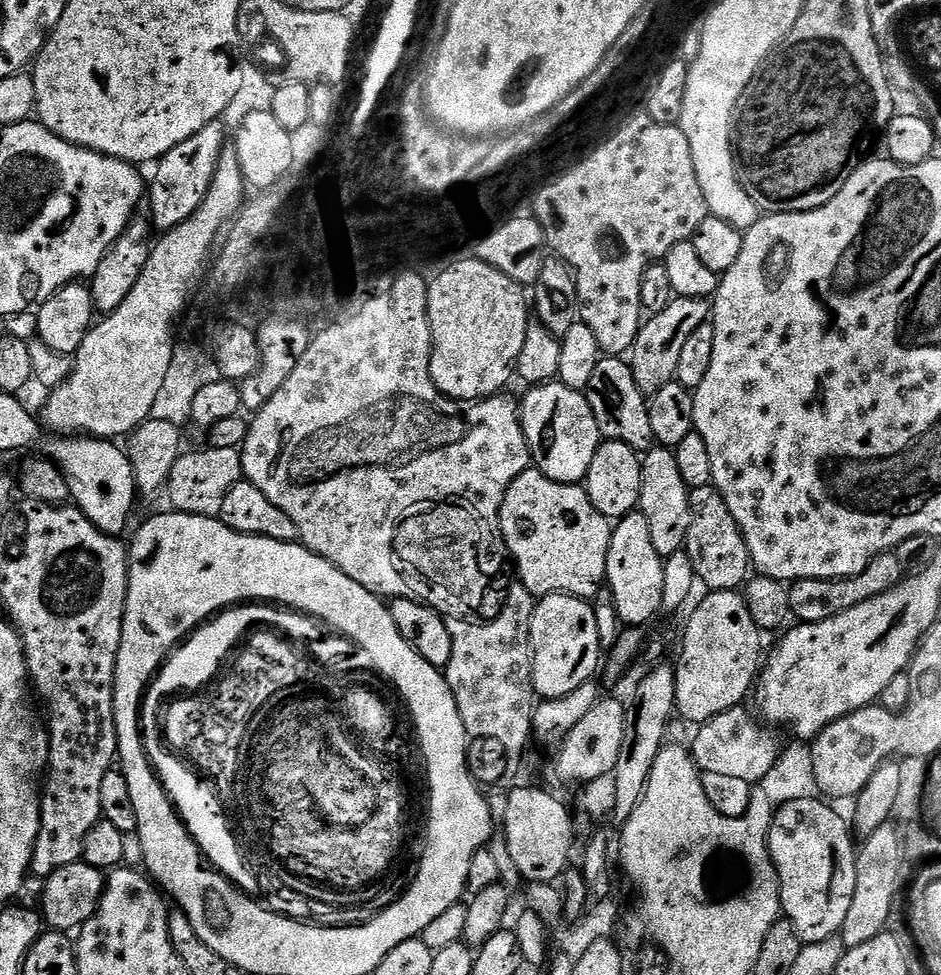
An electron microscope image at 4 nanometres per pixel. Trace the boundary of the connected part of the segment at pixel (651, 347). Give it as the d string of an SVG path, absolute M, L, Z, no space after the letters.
M676 296L661 312L653 312L640 325L640 333L630 353L630 363L634 382L645 397L658 394L668 383L675 381L678 362L684 349L686 338L698 330L698 326L709 323L710 304L708 300Z

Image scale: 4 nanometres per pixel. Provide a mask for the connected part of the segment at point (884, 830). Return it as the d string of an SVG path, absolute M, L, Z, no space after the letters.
M889 822L883 824L878 830L874 830L874 834L870 834L863 841L864 845L861 843L858 848L858 855L856 857L856 881L854 882L854 899L850 902L850 914L846 914L846 922L842 927L840 927L839 938L843 940L845 948L853 948L854 946L862 946L862 942L870 942L870 938L874 938L880 932L885 931L888 928L888 920L894 914L894 909L892 908L896 904L896 891L900 888L900 868L904 864L904 845L902 843L902 832L898 827L895 828L895 823Z

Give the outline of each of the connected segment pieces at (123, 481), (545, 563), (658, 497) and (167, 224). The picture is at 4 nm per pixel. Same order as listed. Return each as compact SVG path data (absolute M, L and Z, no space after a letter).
M52 434L44 444L43 455L52 463L59 466L64 473L66 482L70 486L70 500L80 513L85 516L99 532L105 532L107 536L119 537L124 528L124 519L132 508L132 499L138 496L136 479L132 473L132 463L127 451L119 448L119 443L108 438L93 438L83 434Z
M534 466L528 467L514 478L514 482L510 482L510 490L506 490L506 498L500 507L500 532L508 547L508 555L533 598L553 596L556 592L581 598L601 595L606 584L606 562L613 527L613 521L594 510L594 502L590 502L583 486L554 482Z
M661 446L649 448L643 453L640 469L642 470L642 490L638 511L644 515L646 522L650 522L650 538L654 542L654 550L658 550L661 558L685 551L690 534L692 507L688 497L690 490L686 482L682 482L675 451Z
M215 120L155 161L156 181L153 184L151 181L147 189L146 208L148 204L147 215L150 217L151 227L155 231L157 228L157 233L163 234L182 226L182 222L190 219L198 210L198 206L202 206L214 182L220 155L226 147L224 134L226 134L224 124L220 120Z

